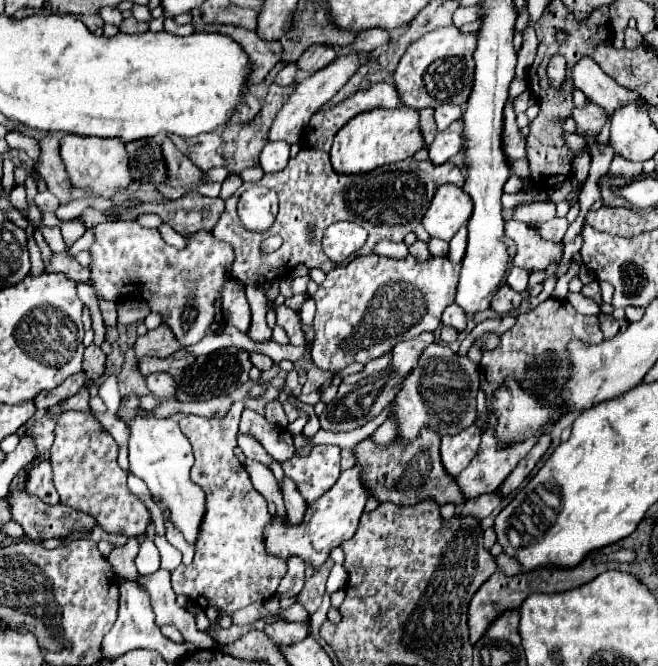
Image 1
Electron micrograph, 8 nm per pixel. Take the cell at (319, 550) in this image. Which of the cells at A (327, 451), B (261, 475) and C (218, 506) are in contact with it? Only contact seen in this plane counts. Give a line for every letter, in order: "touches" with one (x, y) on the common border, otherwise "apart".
A: touches (326, 491)
B: touches (281, 521)
C: touches (265, 544)

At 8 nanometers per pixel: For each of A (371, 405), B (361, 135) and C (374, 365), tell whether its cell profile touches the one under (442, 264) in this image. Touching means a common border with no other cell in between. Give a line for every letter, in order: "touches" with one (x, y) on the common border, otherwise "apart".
A: touches (410, 339)
B: apart
C: touches (377, 357)

